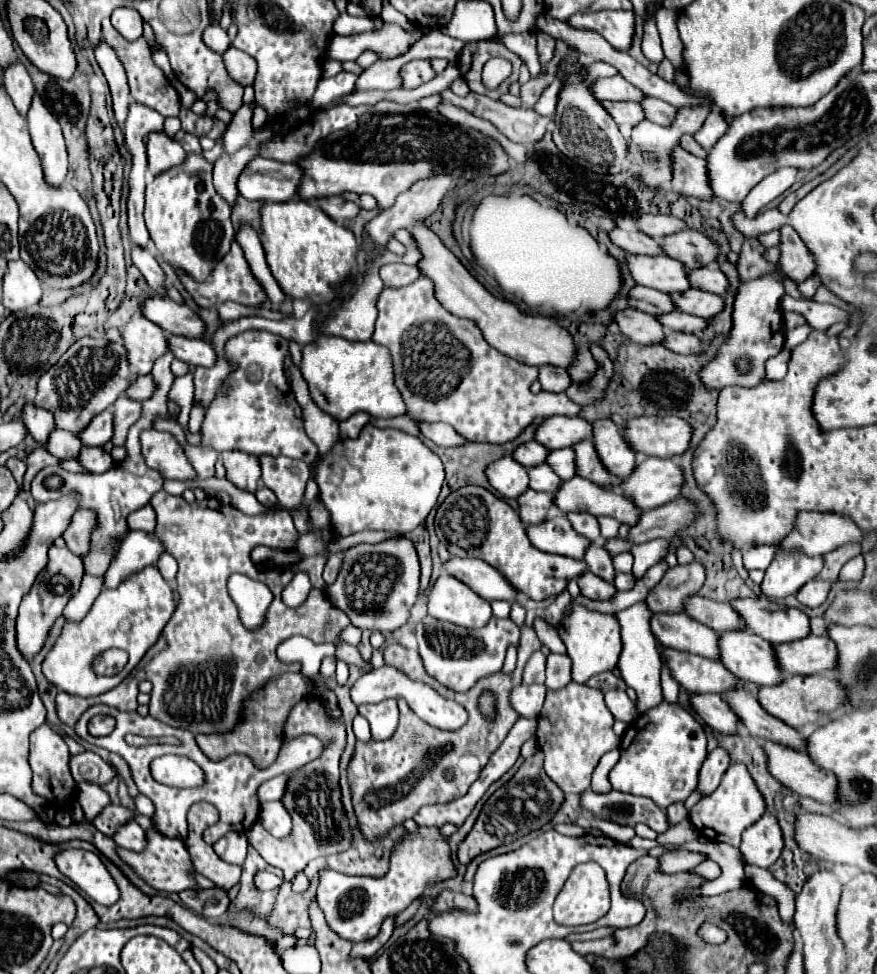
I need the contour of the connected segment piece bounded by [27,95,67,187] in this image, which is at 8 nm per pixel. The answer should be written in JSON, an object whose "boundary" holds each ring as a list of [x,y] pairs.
{"boundary":[[[39,95],[33,97],[33,105],[29,109],[27,121],[29,121],[33,147],[41,157],[45,181],[49,181],[49,185],[53,187],[65,185],[67,151],[65,151],[65,141],[61,135],[61,125],[43,105]]]}

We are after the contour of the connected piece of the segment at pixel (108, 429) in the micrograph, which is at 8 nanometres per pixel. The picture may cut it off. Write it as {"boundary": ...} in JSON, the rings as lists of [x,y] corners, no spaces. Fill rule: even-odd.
{"boundary":[[[111,409],[99,413],[97,417],[93,417],[93,421],[87,425],[85,431],[77,433],[77,437],[81,439],[83,445],[105,445],[113,435],[113,415]]]}

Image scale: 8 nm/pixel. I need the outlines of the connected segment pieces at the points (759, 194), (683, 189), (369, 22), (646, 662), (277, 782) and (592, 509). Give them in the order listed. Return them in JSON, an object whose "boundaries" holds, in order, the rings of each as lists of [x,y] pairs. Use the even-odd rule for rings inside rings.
{"boundaries":[[[[781,167],[775,173],[771,173],[769,177],[765,177],[757,187],[751,189],[749,197],[745,197],[745,201],[743,201],[745,213],[749,217],[755,217],[761,207],[771,203],[775,197],[779,197],[783,191],[787,191],[795,181],[799,181],[799,175],[801,175],[799,169]]],[[[673,149],[673,181],[671,189],[685,197],[713,199],[705,159],[687,153],[685,149]]],[[[347,12],[339,14],[333,24],[333,32],[337,35],[352,35],[370,31],[377,21],[382,21],[380,15],[368,17],[354,17]]],[[[645,601],[635,603],[629,609],[623,609],[617,613],[617,619],[621,623],[621,639],[623,639],[623,651],[619,657],[619,669],[623,681],[635,689],[637,693],[637,711],[645,713],[647,709],[653,709],[657,701],[661,701],[661,685],[659,685],[659,673],[661,673],[661,657],[657,651],[657,641],[649,629],[649,617],[651,611],[647,609]]],[[[279,775],[279,777],[273,777],[273,779],[265,781],[259,787],[259,799],[261,799],[261,803],[279,801],[285,795],[285,791],[287,791],[289,779],[291,779],[291,775]]],[[[573,477],[569,481],[563,481],[561,489],[555,493],[553,505],[557,509],[561,509],[563,513],[583,511],[583,513],[591,513],[595,517],[609,515],[609,517],[617,519],[619,523],[627,523],[627,525],[635,525],[637,517],[641,513],[623,495],[607,491],[583,477]]]]}

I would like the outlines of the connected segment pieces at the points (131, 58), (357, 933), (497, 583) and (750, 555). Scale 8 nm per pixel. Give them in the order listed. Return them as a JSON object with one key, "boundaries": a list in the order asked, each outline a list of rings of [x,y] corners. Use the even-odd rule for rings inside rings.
{"boundaries":[[[[107,19],[107,25],[103,25],[103,41],[107,41],[107,45],[117,53],[119,61],[123,63],[125,71],[127,71],[127,79],[131,85],[131,97],[133,101],[147,105],[149,109],[155,109],[157,113],[161,113],[163,117],[179,117],[179,109],[181,109],[181,101],[177,91],[171,87],[171,83],[167,81],[167,77],[161,73],[161,69],[157,69],[157,65],[153,65],[153,57],[149,53],[147,41],[145,37],[139,37],[135,43],[123,39],[111,25],[111,21]]],[[[419,827],[417,833],[409,833],[403,843],[393,849],[391,867],[385,877],[351,877],[337,871],[321,871],[321,883],[317,887],[317,903],[325,913],[331,929],[355,943],[375,937],[383,919],[401,913],[411,905],[425,889],[431,879],[447,879],[453,875],[453,865],[449,859],[449,849],[445,837],[437,827]]],[[[451,557],[445,561],[445,569],[449,575],[457,577],[463,581],[467,587],[471,587],[477,595],[481,595],[487,601],[493,599],[505,599],[505,601],[515,601],[517,591],[503,579],[503,575],[487,565],[481,559],[475,557]]],[[[759,545],[743,553],[743,563],[747,569],[767,569],[775,559],[777,545]]]]}

